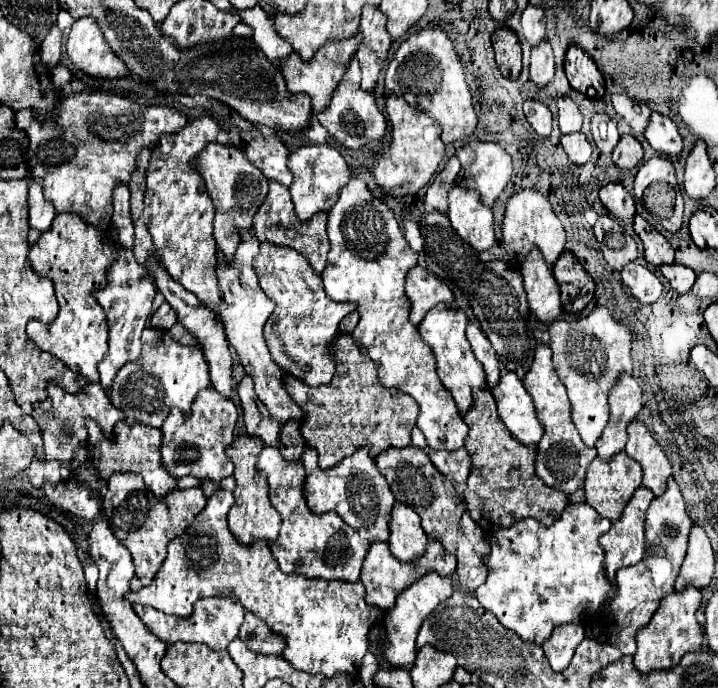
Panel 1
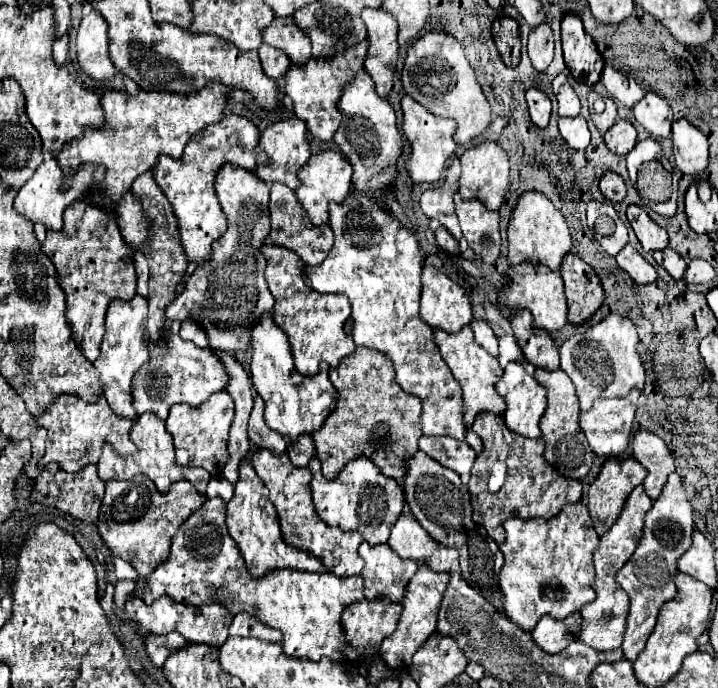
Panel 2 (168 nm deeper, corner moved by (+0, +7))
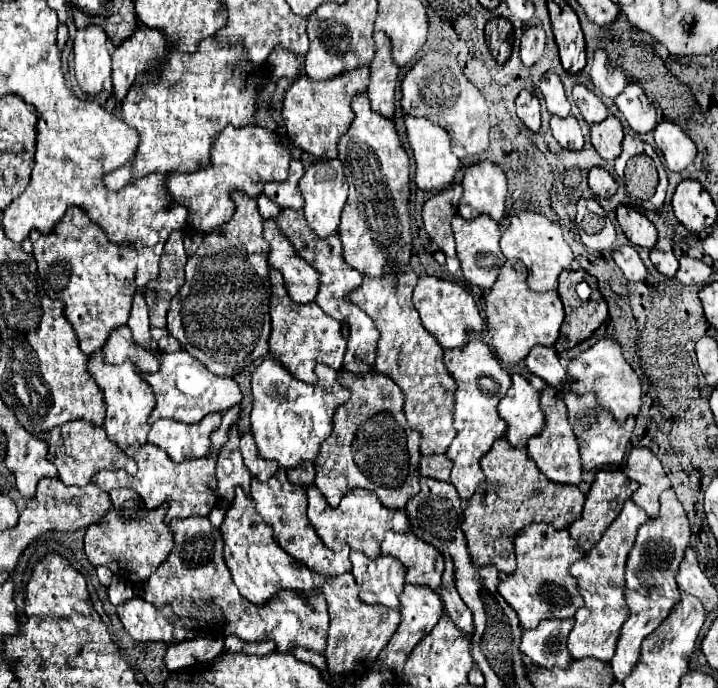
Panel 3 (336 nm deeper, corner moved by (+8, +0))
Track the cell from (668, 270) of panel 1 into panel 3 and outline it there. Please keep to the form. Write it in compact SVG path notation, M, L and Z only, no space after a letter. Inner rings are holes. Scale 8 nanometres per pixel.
M654 248L650 252L650 260L656 266L656 270L662 272L664 276L668 276L668 278L672 278L676 274L676 270L678 270L678 260L676 260L676 256L672 252L660 252L660 250Z

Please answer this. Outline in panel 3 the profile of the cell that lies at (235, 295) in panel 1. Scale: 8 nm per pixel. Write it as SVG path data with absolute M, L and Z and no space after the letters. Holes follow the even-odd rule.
M264 358L252 376L254 408L250 418L252 436L258 444L258 454L264 460L274 460L284 470L296 468L304 462L314 462L318 458L322 442L332 434L332 418L336 408L350 398L350 392L338 382L340 370L318 364L315 372L318 377L316 386L292 378L292 374L288 374L288 370L280 366L280 362L274 362L274 358ZM316 390L318 396L314 398ZM314 400L316 404L312 404Z

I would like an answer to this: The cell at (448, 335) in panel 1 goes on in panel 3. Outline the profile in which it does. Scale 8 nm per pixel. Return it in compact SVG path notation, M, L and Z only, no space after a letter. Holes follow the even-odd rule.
M470 342L464 350L446 350L444 352L444 364L452 378L458 384L456 390L456 410L454 410L454 426L458 430L458 436L448 446L446 456L452 460L452 474L450 484L456 486L460 498L464 504L468 504L468 498L476 492L476 488L484 482L484 474L480 468L482 456L492 448L494 440L504 438L506 434L506 422L498 416L498 402L504 398L504 394L510 388L510 374L492 358L492 350L488 344Z

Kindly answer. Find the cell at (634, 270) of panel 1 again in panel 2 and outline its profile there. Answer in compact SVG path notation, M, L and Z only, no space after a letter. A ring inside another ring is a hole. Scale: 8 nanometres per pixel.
M632 245L624 247L624 251L620 251L620 255L616 255L616 261L638 285L650 285L658 279L656 269Z

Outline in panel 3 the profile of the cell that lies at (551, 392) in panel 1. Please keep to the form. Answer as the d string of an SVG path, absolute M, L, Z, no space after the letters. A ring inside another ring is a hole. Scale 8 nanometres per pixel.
M546 386L542 390L542 410L546 414L546 428L540 436L528 440L528 456L536 462L538 470L556 484L578 484L582 478L582 464L578 454L578 442L574 438L572 426L568 424L568 414L564 406L562 390Z

